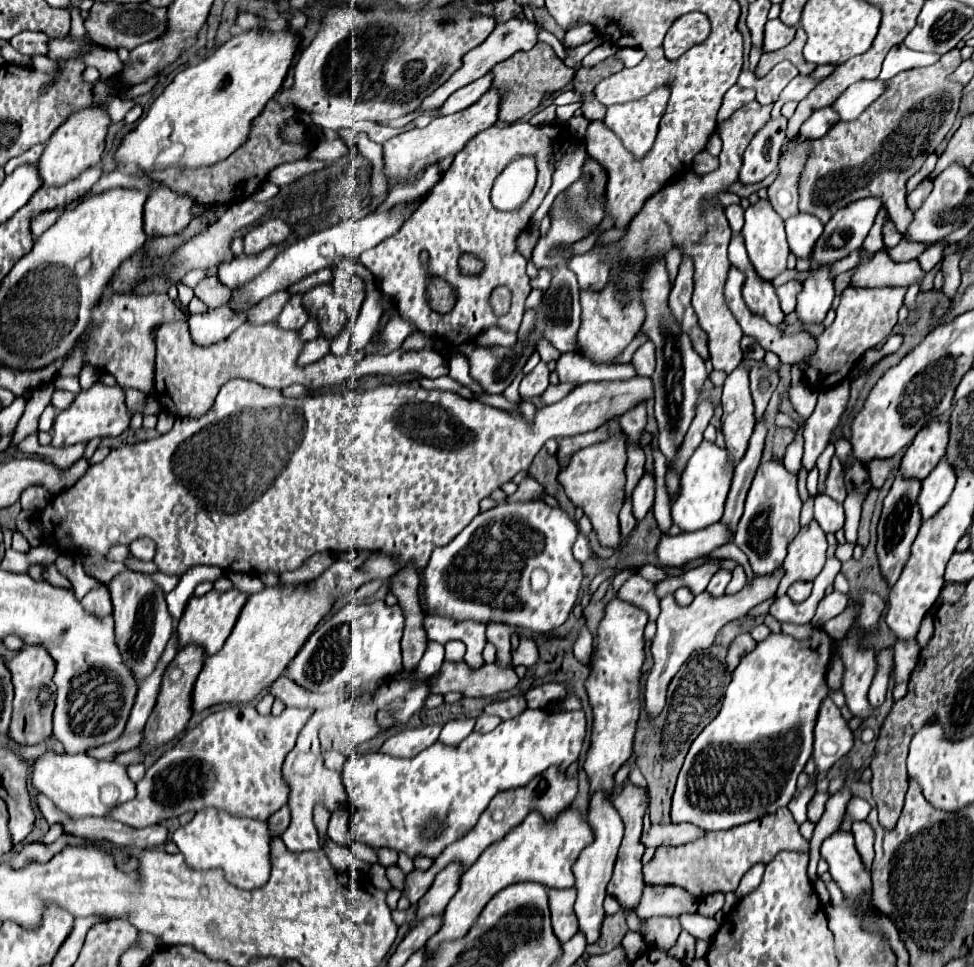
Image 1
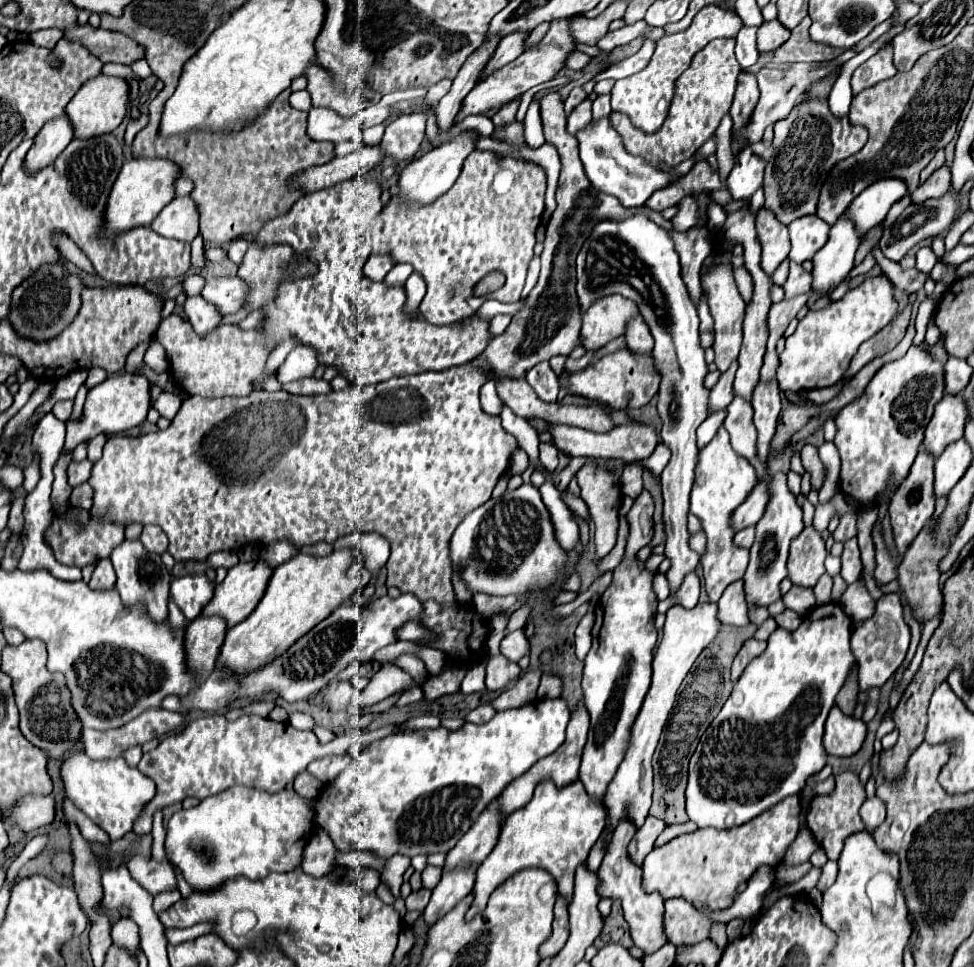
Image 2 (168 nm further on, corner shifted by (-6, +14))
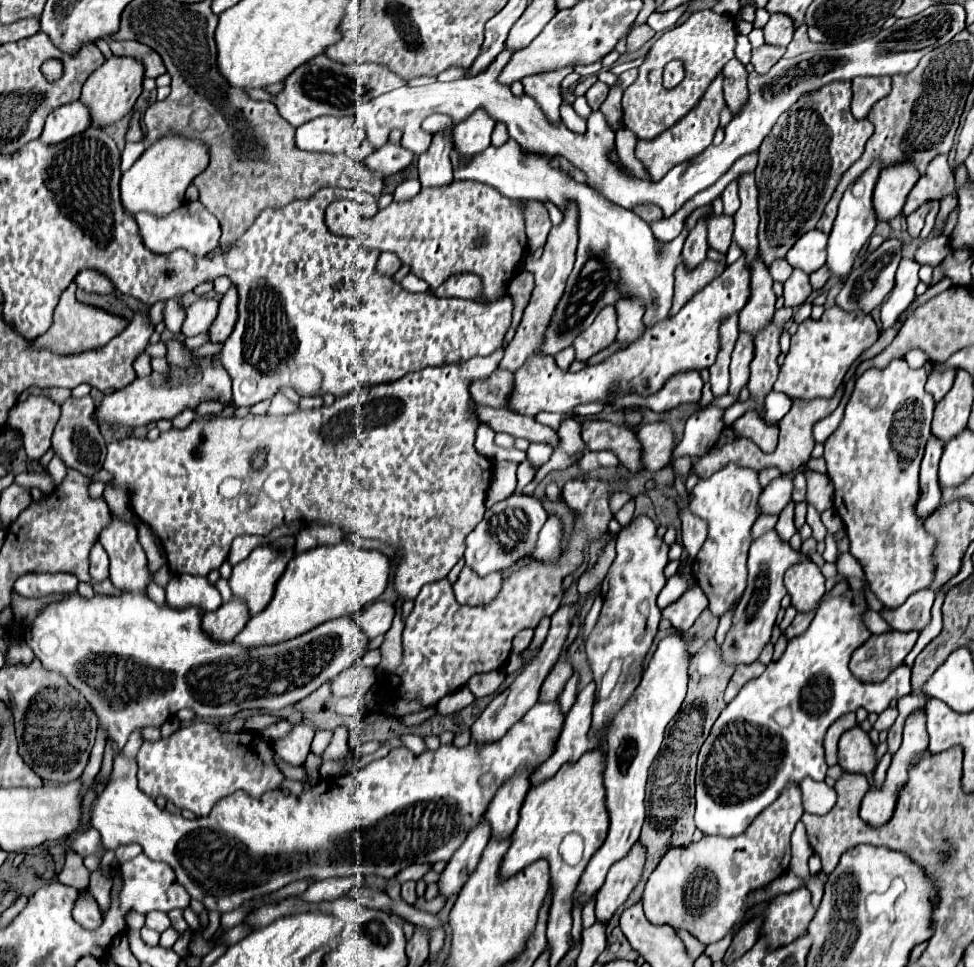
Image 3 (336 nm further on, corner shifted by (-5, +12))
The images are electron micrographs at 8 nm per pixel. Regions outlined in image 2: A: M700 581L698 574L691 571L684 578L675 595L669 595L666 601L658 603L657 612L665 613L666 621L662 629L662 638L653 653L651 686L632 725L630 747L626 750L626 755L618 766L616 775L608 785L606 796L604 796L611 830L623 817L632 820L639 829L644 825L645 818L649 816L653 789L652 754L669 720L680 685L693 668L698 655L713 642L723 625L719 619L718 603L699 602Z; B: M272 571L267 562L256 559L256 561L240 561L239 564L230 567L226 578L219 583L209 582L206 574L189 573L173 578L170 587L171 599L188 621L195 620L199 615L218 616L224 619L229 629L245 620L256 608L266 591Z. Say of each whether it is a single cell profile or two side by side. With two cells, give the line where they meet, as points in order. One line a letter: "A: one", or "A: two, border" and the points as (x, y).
A: two, border (698, 602), (688, 608), (681, 603), (674, 603), (664, 612)
B: two, border (215, 583), (211, 597), (199, 611), (200, 614)

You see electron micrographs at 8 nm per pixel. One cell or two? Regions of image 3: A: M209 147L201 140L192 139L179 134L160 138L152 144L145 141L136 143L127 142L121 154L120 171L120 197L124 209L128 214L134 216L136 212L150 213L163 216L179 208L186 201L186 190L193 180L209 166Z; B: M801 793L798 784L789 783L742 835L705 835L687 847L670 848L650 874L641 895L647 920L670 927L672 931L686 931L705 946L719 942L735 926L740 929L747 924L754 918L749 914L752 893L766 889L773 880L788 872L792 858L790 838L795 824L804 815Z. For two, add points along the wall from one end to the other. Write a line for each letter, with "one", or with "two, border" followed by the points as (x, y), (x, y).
A: two, border (147, 144), (140, 156), (122, 173)
B: one

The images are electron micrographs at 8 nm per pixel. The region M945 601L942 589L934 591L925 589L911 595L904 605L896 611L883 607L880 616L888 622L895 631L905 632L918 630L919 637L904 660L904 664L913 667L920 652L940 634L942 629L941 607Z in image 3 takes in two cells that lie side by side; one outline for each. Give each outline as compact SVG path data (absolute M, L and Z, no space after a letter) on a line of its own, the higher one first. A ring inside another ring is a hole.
M925 589L911 595L904 605L896 611L883 607L880 616L888 622L895 631L921 631L931 621L931 610L936 598L936 591Z
M942 589L936 591L936 598L931 610L931 621L927 626L923 627L922 630L919 631L917 642L915 642L913 649L909 651L909 654L907 654L907 657L904 660L904 664L907 664L907 666L913 667L913 663L915 663L920 652L924 650L929 642L933 641L933 639L940 634L942 629L941 607L944 601L945 595Z

